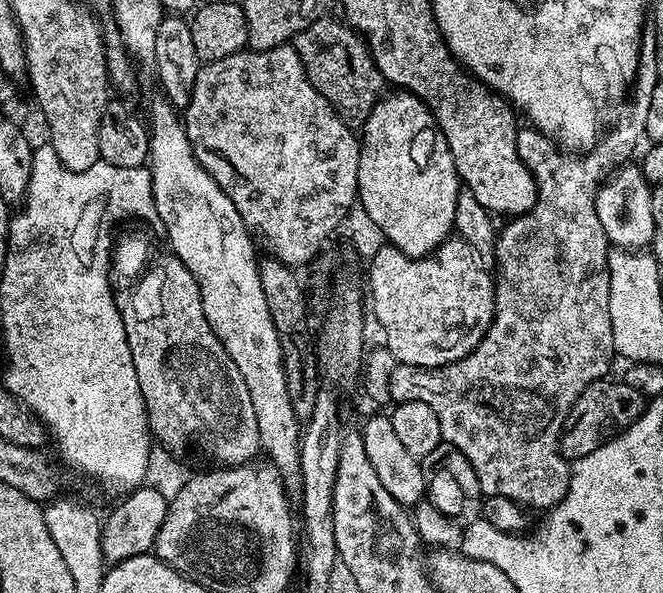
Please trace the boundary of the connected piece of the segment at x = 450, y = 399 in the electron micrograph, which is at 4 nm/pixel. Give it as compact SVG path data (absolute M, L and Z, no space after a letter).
M518 226L506 230L506 236L498 236L496 242L496 259L494 262L502 262L502 271L496 272L494 283L496 288L524 288L520 298L516 298L516 308L496 308L492 315L492 324L488 327L488 333L482 338L482 342L466 358L462 358L453 364L447 364L441 368L419 368L409 364L397 364L394 374L390 374L390 397L393 401L413 400L414 402L426 402L434 414L438 414L441 437L447 443L454 445L474 466L474 470L480 479L480 488L485 497L501 496L504 500L517 500L528 508L544 508L551 510L560 503L560 499L568 493L568 478L570 475L569 461L560 454L560 433L564 431L564 421L568 419L570 410L576 404L576 399L588 389L595 380L605 379L609 375L608 367L612 364L616 351L614 334L611 332L610 318L610 278L608 272L608 260L592 260L592 264L576 264L576 260L570 260L570 270L554 270L554 252L548 248L542 256L532 248L524 246L524 240L518 238Z

